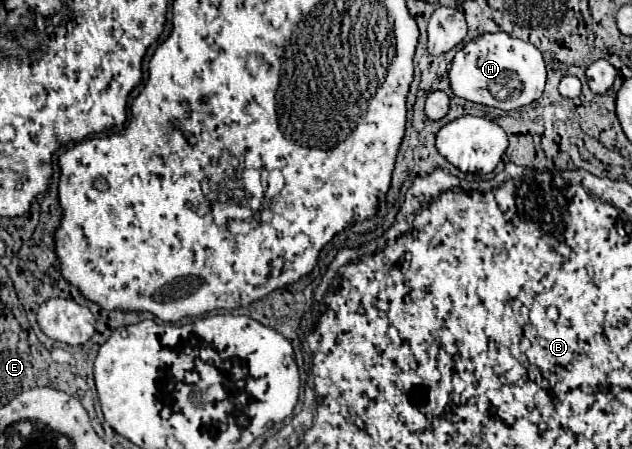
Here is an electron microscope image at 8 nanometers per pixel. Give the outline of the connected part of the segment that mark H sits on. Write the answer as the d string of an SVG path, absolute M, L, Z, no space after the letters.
M483 33L459 49L451 61L449 83L457 97L471 103L511 111L533 103L545 87L545 63L541 51L507 33Z

